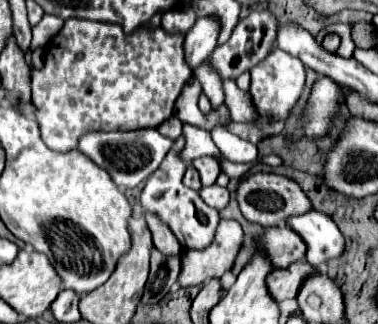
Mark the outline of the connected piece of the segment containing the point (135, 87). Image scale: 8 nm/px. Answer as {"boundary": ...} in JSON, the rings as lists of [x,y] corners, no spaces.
{"boundary":[[[64,22],[60,34],[56,34],[44,56],[44,66],[30,72],[30,88],[34,78],[32,102],[36,106],[36,122],[42,132],[42,140],[52,150],[70,152],[78,148],[78,140],[88,132],[110,132],[110,130],[142,130],[156,128],[174,114],[174,102],[192,76],[190,66],[184,60],[184,36],[166,34],[162,28],[150,32],[140,26],[134,34],[126,36],[120,26],[102,24],[102,22]]]}

